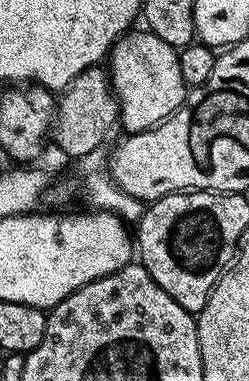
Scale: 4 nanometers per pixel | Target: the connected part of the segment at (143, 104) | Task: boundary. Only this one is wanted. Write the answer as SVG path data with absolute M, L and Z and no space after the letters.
M129 30L117 39L107 60L112 70L110 90L116 95L118 119L122 127L124 123L128 133L148 131L165 119L171 119L186 98L182 69L178 69L180 57L177 48L166 45L162 37L150 30L136 30Z

